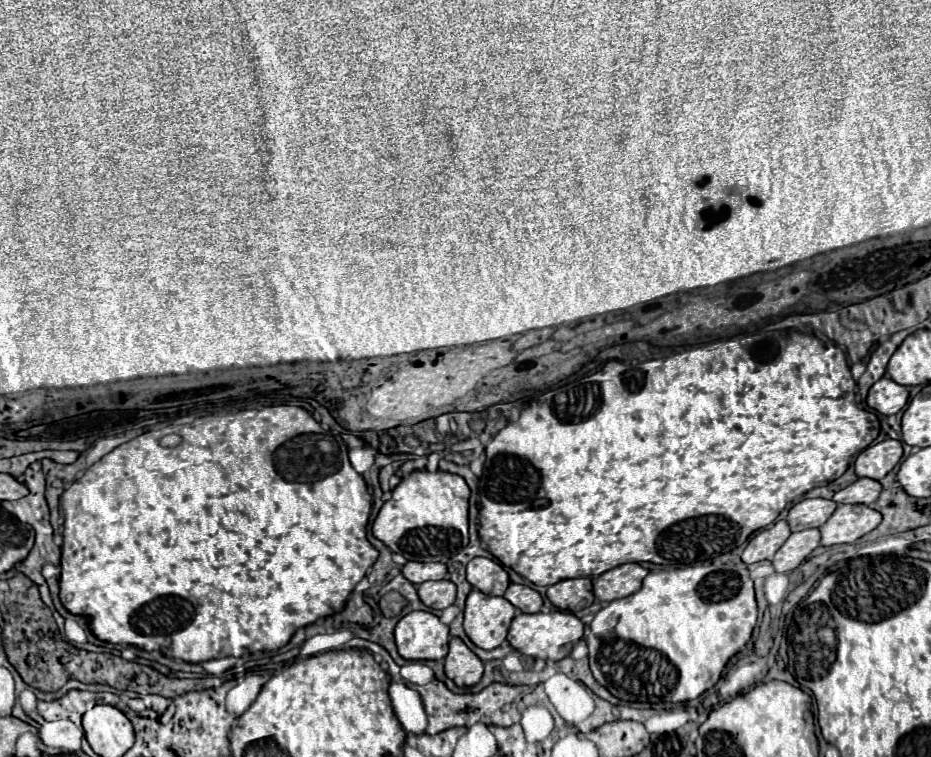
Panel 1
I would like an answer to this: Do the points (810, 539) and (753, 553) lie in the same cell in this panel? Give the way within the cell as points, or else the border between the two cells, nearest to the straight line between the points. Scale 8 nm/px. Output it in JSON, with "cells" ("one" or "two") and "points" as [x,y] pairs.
{"cells":"two","points":[[771,560],[780,549],[780,546],[790,537],[791,532]]}

